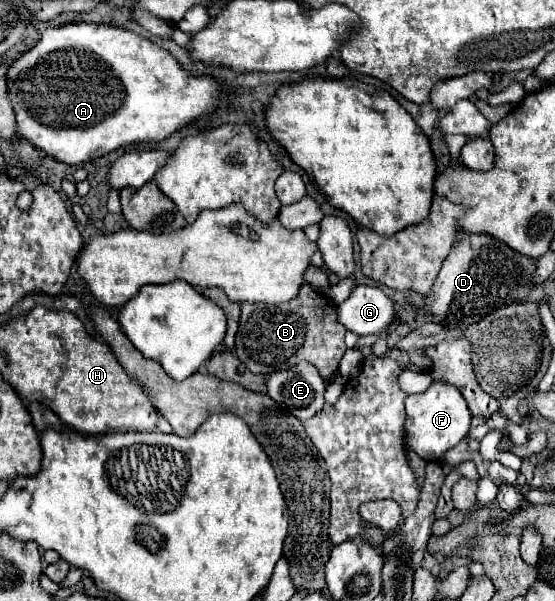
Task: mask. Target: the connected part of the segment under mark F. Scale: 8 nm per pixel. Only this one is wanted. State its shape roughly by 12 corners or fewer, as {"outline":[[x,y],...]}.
{"outline":[[433,382],[405,400],[407,446],[439,460],[465,440],[471,412]]}

